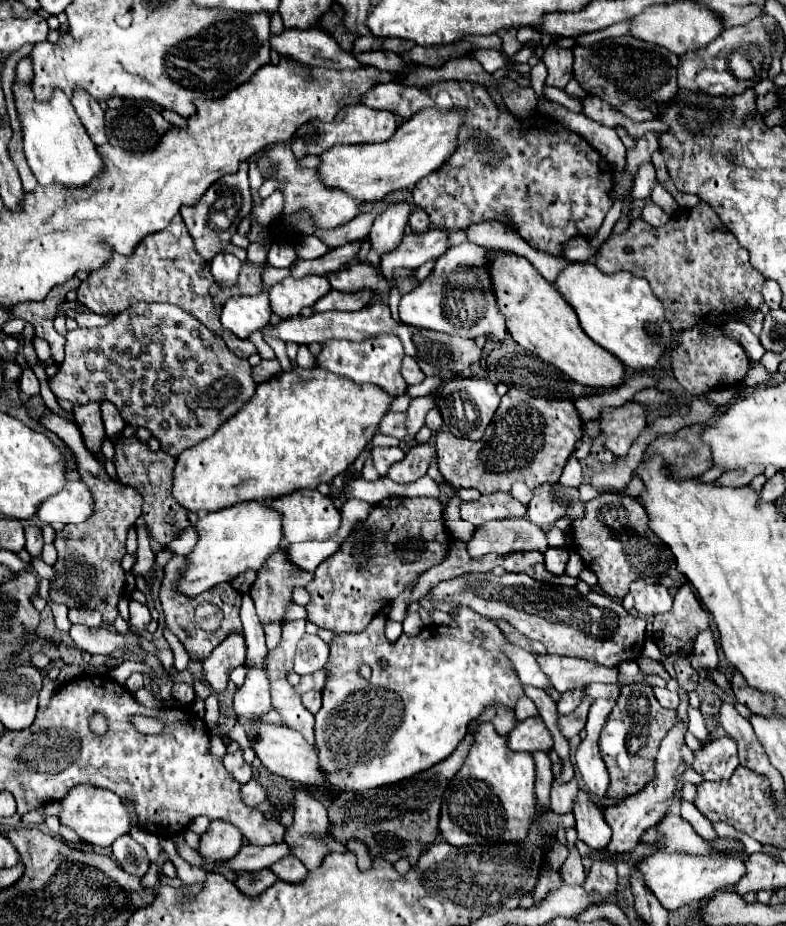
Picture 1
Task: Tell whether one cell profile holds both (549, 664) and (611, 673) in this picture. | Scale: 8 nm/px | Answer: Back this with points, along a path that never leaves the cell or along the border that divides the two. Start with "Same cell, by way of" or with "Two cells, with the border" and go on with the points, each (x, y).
Same cell, by way of (567, 673)

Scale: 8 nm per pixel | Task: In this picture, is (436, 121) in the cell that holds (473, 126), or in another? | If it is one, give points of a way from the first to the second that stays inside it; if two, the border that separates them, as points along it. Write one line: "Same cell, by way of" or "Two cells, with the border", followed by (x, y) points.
Two cells, with the border (421, 110), (425, 108), (439, 109), (441, 112), (448, 112), (449, 110), (459, 108), (467, 110), (468, 116), (464, 119), (460, 129), (458, 144)

